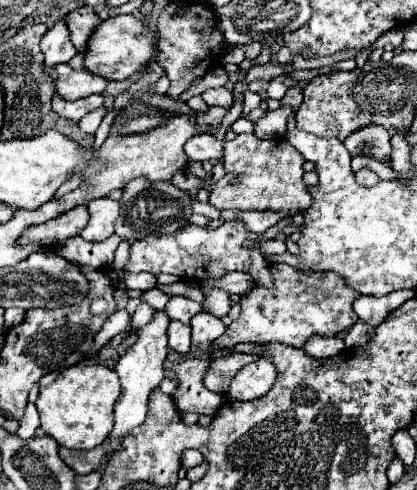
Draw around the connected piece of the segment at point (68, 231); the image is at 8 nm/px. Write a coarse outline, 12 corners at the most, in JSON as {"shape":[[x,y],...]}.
{"shape":[[83,204],[45,224],[27,228],[21,244],[63,246],[89,222]]}

